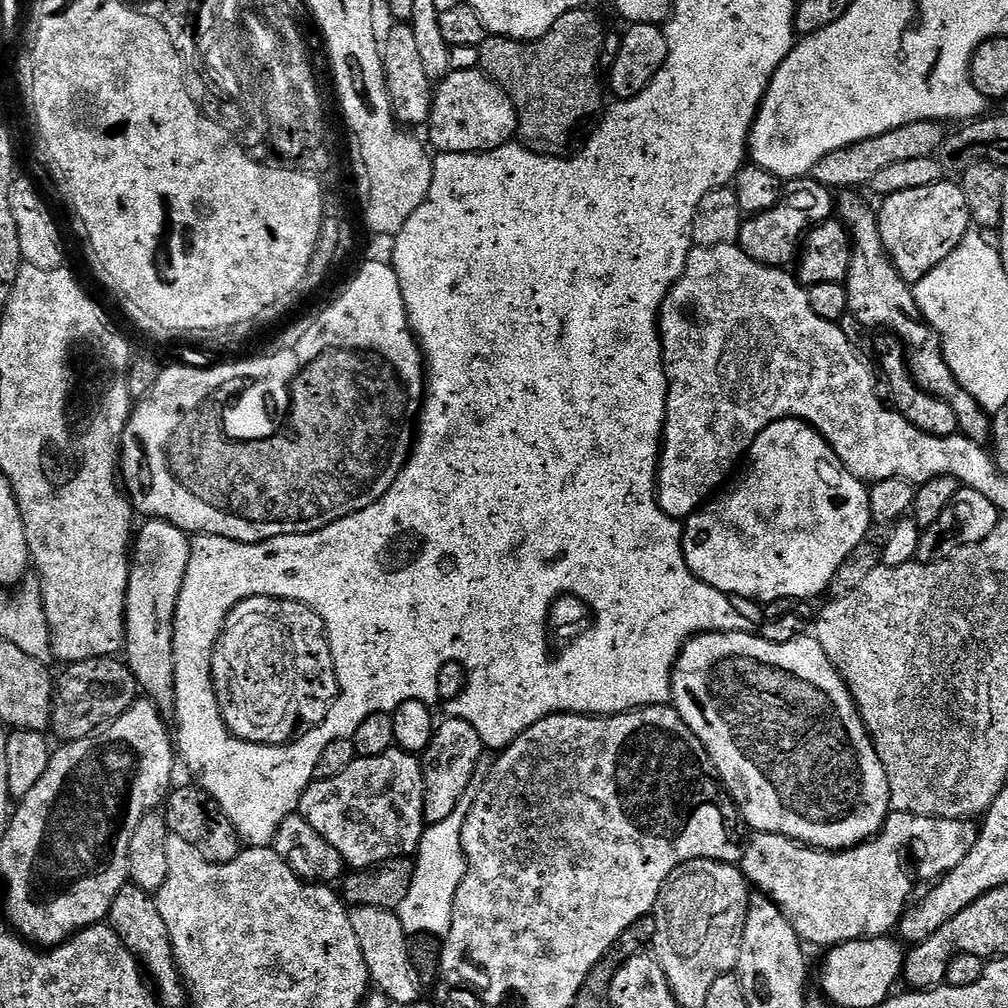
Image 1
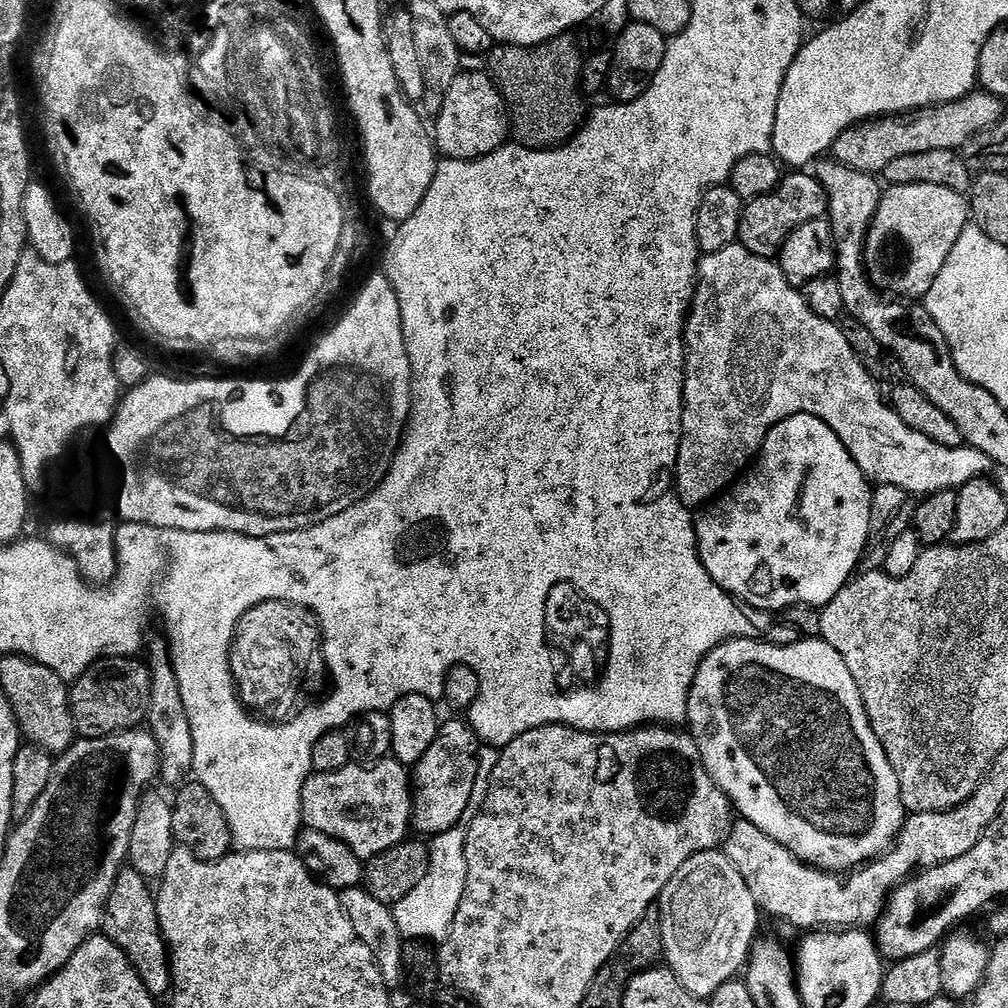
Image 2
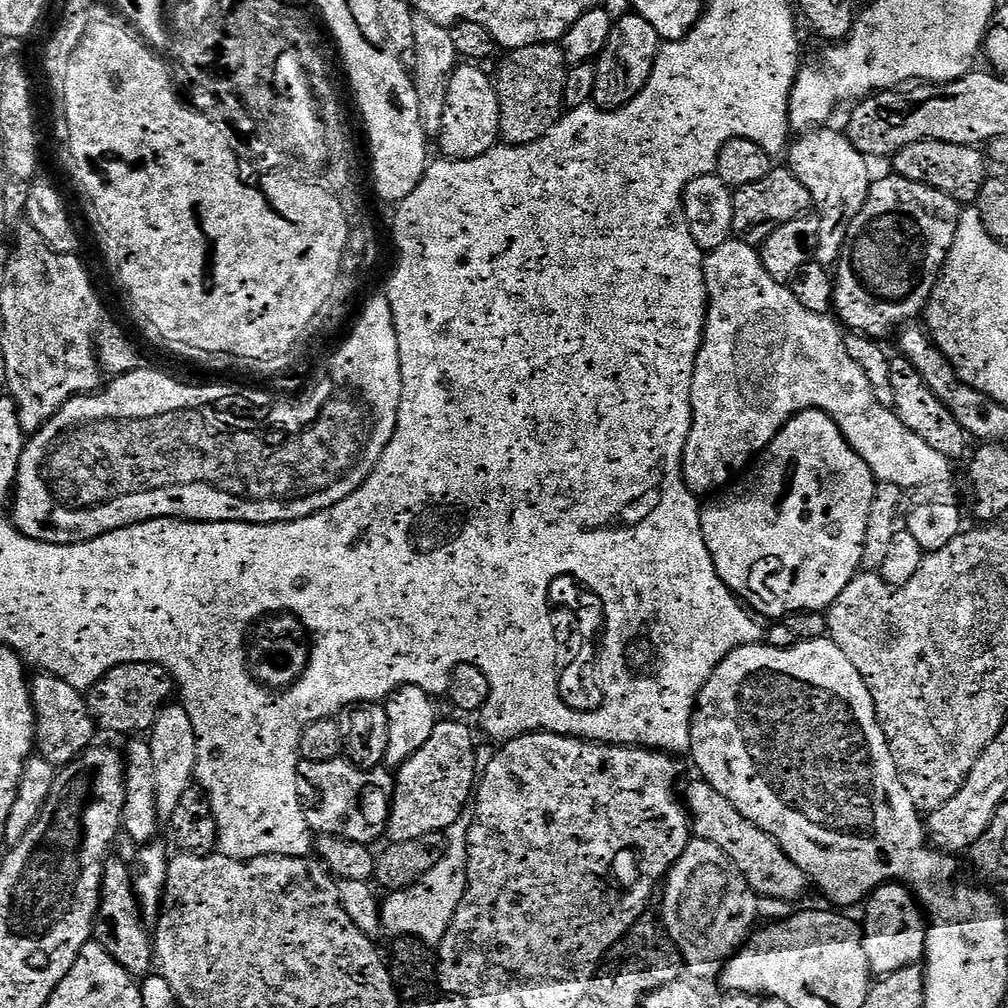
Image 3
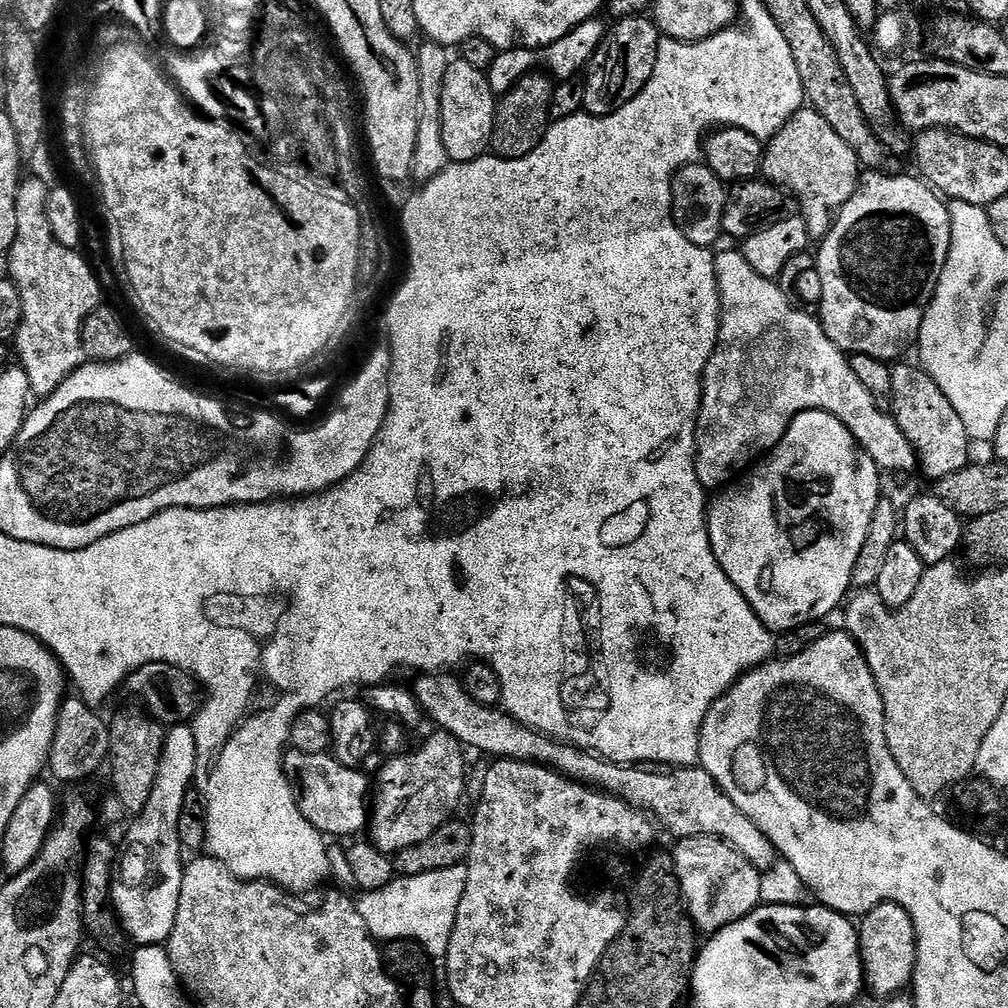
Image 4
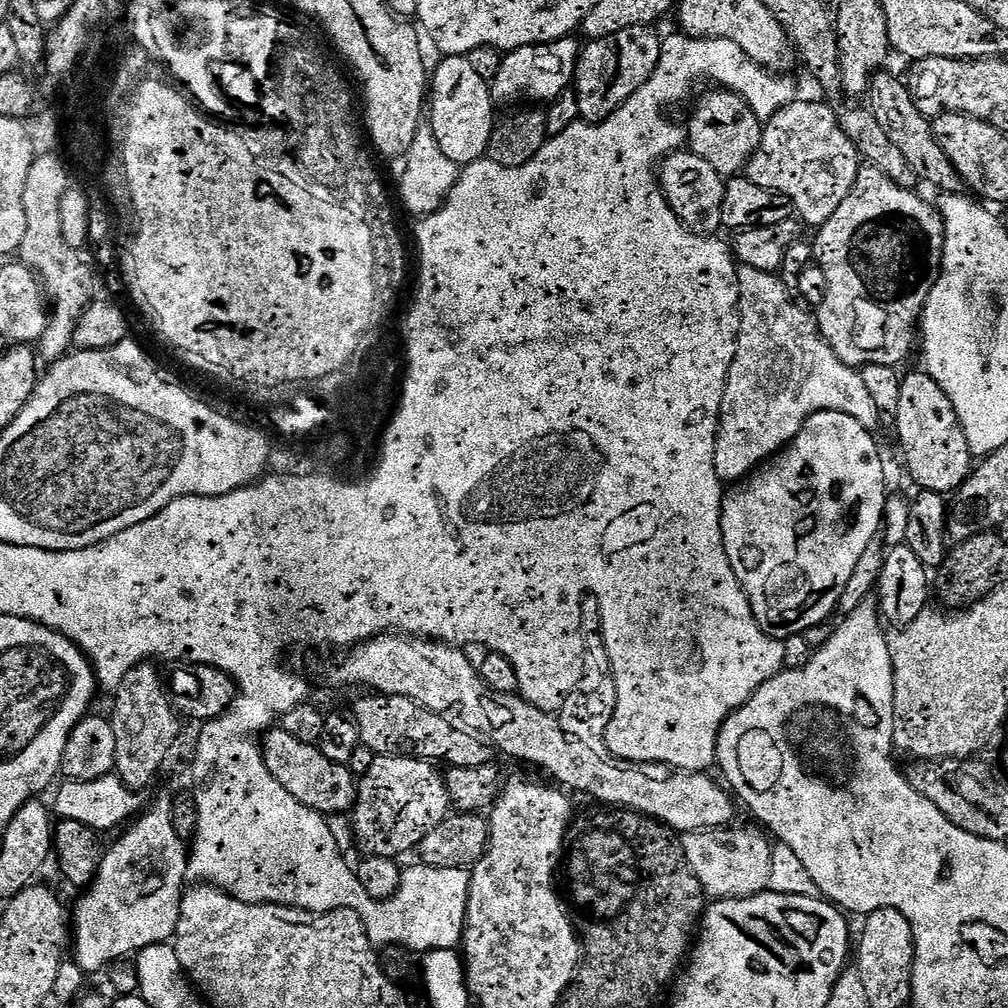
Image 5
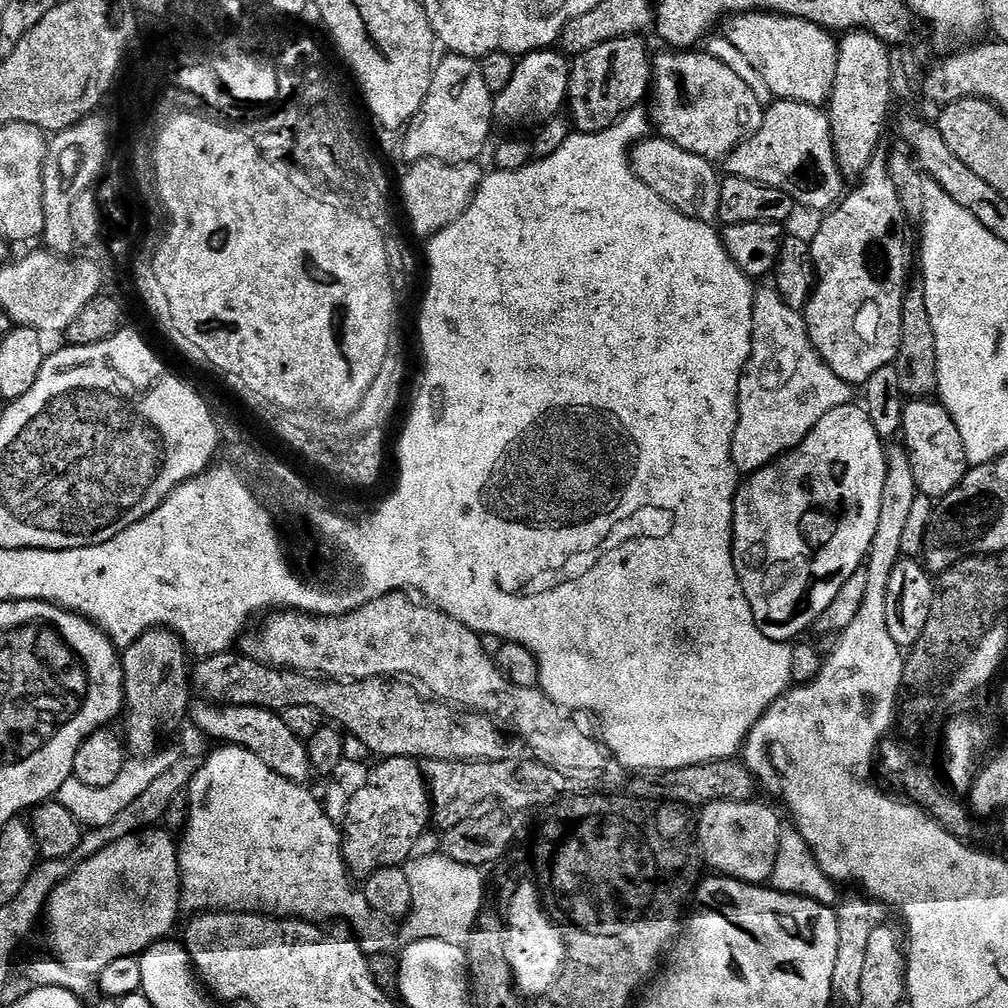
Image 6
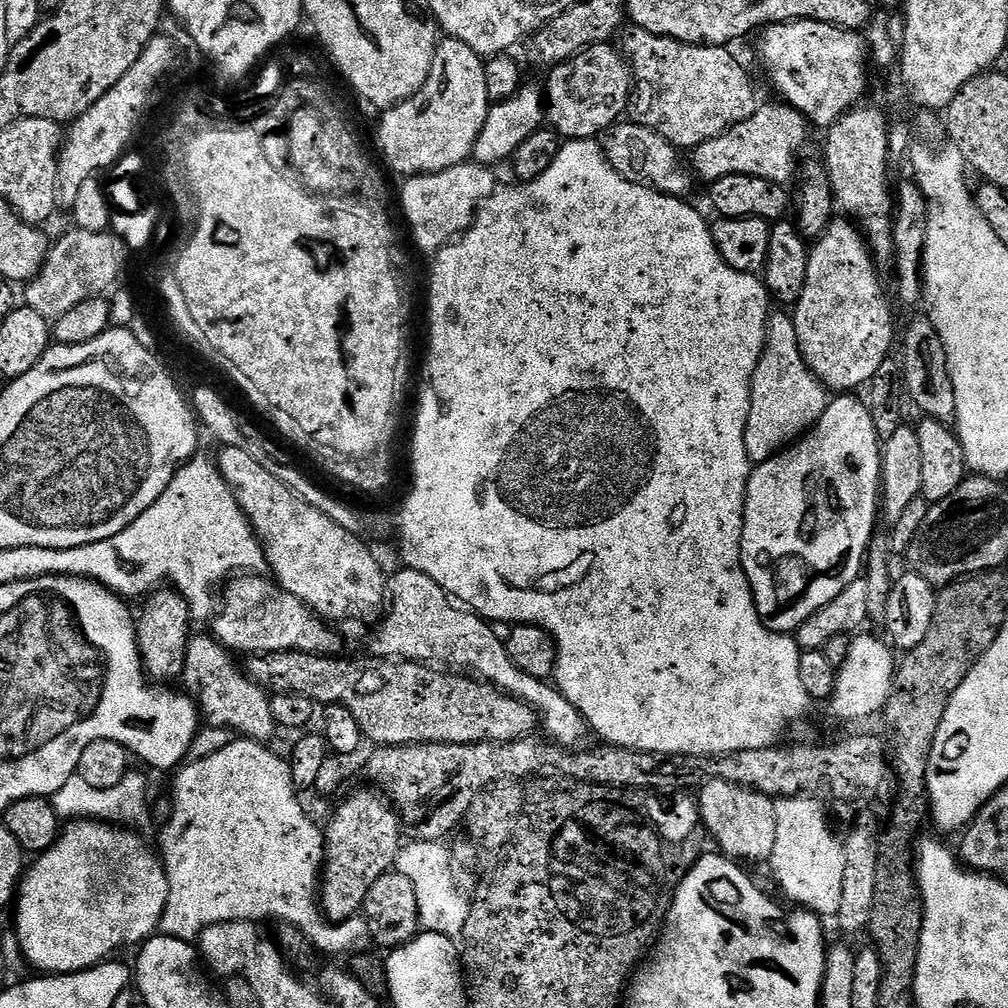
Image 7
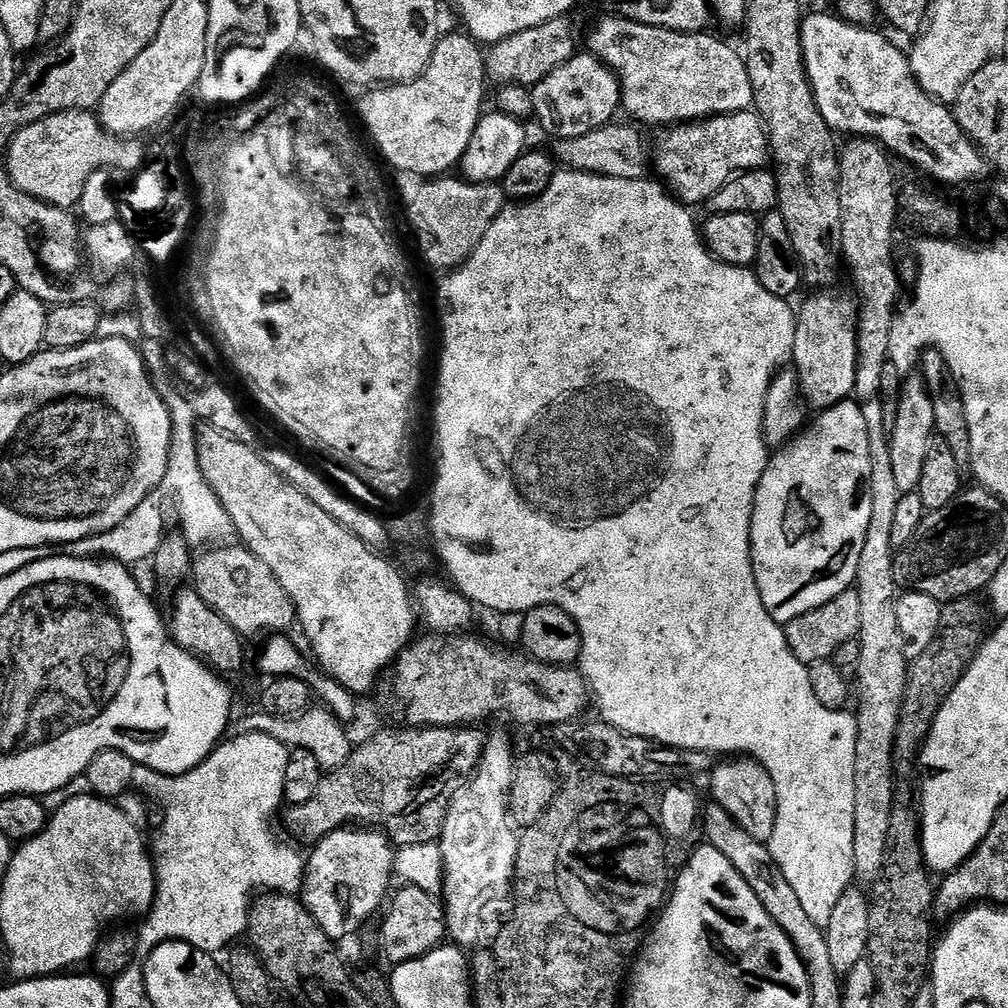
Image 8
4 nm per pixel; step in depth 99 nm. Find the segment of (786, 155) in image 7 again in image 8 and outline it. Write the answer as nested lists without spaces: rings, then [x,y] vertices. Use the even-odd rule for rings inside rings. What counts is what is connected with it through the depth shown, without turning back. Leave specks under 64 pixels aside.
[[[755,110],[709,116],[707,120],[693,120],[690,124],[673,124],[661,132],[664,133],[657,138],[656,144],[654,140],[654,172],[666,185],[667,191],[685,206],[707,205],[708,199],[718,194],[718,190],[722,190],[728,180],[733,180],[741,172],[763,168],[770,160],[768,130],[763,117]]]

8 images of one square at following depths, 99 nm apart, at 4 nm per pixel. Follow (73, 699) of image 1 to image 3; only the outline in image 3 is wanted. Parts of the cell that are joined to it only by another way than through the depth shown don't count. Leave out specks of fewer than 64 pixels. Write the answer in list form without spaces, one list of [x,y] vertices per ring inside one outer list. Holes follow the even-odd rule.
[[[123,664],[111,668],[96,685],[88,689],[86,701],[88,712],[92,716],[95,727],[104,732],[132,732],[128,734],[144,734],[151,729],[152,723],[167,708],[174,696],[174,681],[172,675],[157,664]]]

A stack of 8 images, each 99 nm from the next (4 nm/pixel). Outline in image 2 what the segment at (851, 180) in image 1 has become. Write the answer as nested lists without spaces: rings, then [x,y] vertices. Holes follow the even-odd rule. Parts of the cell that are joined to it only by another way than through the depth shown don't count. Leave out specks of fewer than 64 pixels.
[[[973,90],[967,96],[945,104],[931,104],[929,108],[915,108],[912,112],[900,112],[896,116],[882,116],[875,120],[866,120],[848,128],[833,143],[830,149],[831,159],[845,164],[859,172],[880,174],[894,158],[906,158],[906,154],[926,154],[926,150],[960,150],[974,134],[994,126],[1005,119],[1005,101],[999,96],[983,90]]]

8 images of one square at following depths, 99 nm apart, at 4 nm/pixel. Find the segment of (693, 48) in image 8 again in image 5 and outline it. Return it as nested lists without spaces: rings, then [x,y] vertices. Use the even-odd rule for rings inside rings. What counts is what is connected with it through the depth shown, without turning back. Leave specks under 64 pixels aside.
[[[712,90],[696,104],[686,123],[686,144],[698,158],[710,164],[719,176],[735,178],[747,169],[748,159],[760,148],[762,122],[741,96],[727,90]]]

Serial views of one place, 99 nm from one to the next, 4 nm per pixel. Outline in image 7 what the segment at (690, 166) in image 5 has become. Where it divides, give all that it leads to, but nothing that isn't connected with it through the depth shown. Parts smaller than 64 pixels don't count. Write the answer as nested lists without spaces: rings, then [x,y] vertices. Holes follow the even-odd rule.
[[[620,122],[603,137],[602,147],[604,155],[608,158],[608,165],[614,170],[618,170],[618,174],[622,174],[622,178],[626,178],[638,186],[653,188],[667,196],[684,198],[689,195],[687,192],[692,188],[694,173],[686,163],[685,157],[684,160],[680,157],[683,156],[681,149],[666,142],[666,138],[662,138],[662,134],[654,134],[654,130],[641,124]]]

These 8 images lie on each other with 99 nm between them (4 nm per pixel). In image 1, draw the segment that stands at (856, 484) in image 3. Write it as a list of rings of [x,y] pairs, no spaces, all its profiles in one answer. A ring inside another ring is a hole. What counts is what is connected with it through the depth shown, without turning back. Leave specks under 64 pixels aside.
[[[795,418],[779,420],[770,426],[766,426],[766,430],[762,430],[762,434],[758,434],[758,438],[752,444],[752,449],[748,451],[743,468],[739,475],[727,485],[727,488],[729,487],[728,492],[721,491],[719,495],[709,499],[707,503],[687,517],[682,528],[686,566],[694,576],[702,582],[706,582],[706,586],[718,592],[724,592],[727,596],[733,598],[741,596],[744,600],[757,600],[760,604],[772,604],[775,600],[808,600],[811,596],[818,595],[819,592],[827,593],[835,577],[835,572],[842,565],[842,562],[845,562],[846,558],[849,557],[850,552],[862,542],[868,529],[874,523],[870,514],[868,488],[865,481],[855,480],[836,457],[835,450],[824,441],[824,437],[816,429],[811,428],[809,424]]]

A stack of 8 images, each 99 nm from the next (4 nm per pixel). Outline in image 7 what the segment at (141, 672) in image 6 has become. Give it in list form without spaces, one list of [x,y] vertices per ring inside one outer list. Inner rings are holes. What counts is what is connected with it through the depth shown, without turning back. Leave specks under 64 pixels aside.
[[[164,586],[151,593],[143,604],[144,609],[138,612],[135,621],[136,641],[140,647],[140,661],[144,664],[144,674],[152,682],[179,681],[187,658],[187,646],[190,639],[188,627],[193,627],[194,624],[188,601],[184,599],[181,592]]]

